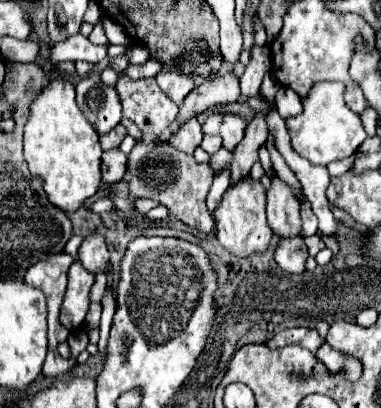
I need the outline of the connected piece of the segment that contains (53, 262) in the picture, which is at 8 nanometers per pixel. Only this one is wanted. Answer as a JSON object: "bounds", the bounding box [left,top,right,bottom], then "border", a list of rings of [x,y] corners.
{"bounds":[24,252,74,350],"border":[[[60,252],[56,256],[48,256],[40,264],[28,268],[24,280],[26,284],[40,288],[46,296],[48,306],[48,350],[54,350],[60,342],[68,338],[68,330],[60,324],[60,306],[66,290],[66,272],[74,262],[72,256]]]}

